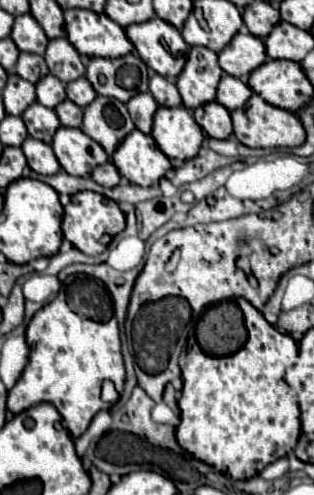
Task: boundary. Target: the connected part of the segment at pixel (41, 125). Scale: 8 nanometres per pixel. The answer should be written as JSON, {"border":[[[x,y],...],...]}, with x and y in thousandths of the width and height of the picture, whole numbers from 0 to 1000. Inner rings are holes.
{"border":[[[108,204],[76,228],[70,228],[70,240],[83,248],[83,261],[89,269],[108,277],[108,281],[127,281],[140,289],[159,289],[191,244],[185,244],[185,232],[172,228],[172,220],[153,220],[140,212],[127,212],[121,204]]]}

